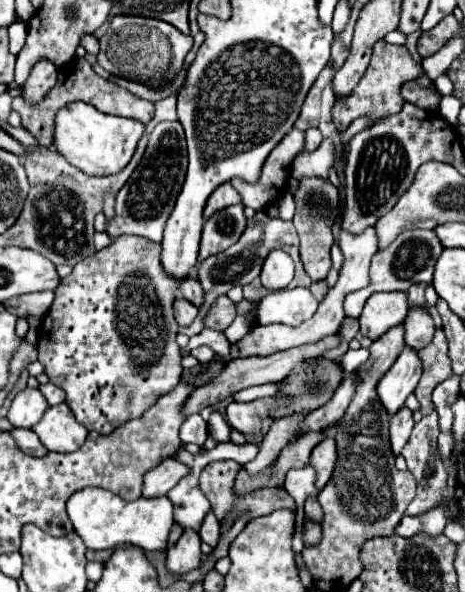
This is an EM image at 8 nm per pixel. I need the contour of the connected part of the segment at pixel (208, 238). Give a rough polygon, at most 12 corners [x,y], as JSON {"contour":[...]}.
{"contour":[[245,205],[205,221],[199,261],[235,245],[247,227]]}

